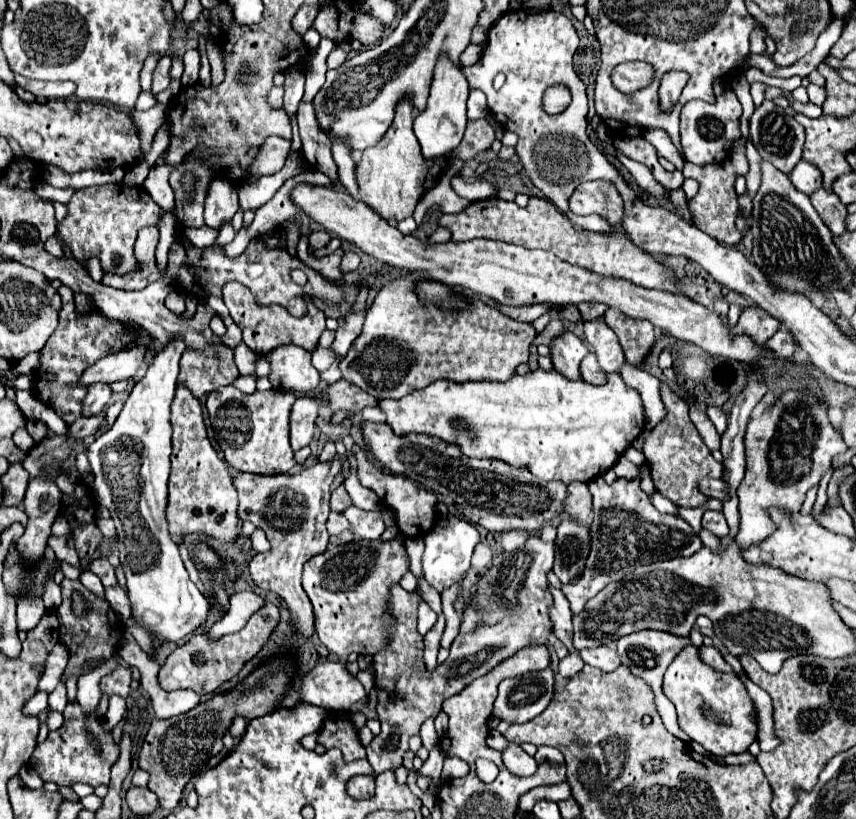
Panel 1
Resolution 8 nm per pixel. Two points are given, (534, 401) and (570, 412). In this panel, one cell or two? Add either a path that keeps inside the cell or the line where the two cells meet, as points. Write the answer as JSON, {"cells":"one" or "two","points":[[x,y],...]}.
{"cells":"one","points":[[552,407]]}

